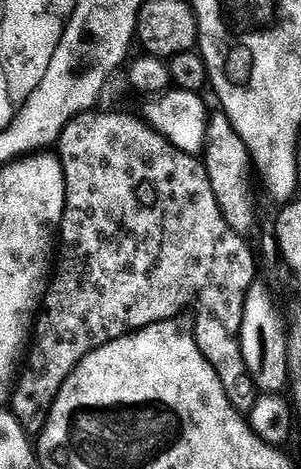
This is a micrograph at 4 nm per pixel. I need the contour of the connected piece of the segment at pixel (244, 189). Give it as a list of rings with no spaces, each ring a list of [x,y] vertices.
[[[226,114],[212,115],[207,121],[207,143],[201,159],[207,168],[213,194],[217,194],[217,206],[225,214],[234,232],[247,234],[255,222],[255,196],[251,193],[251,163],[253,157],[245,142],[237,134]]]

